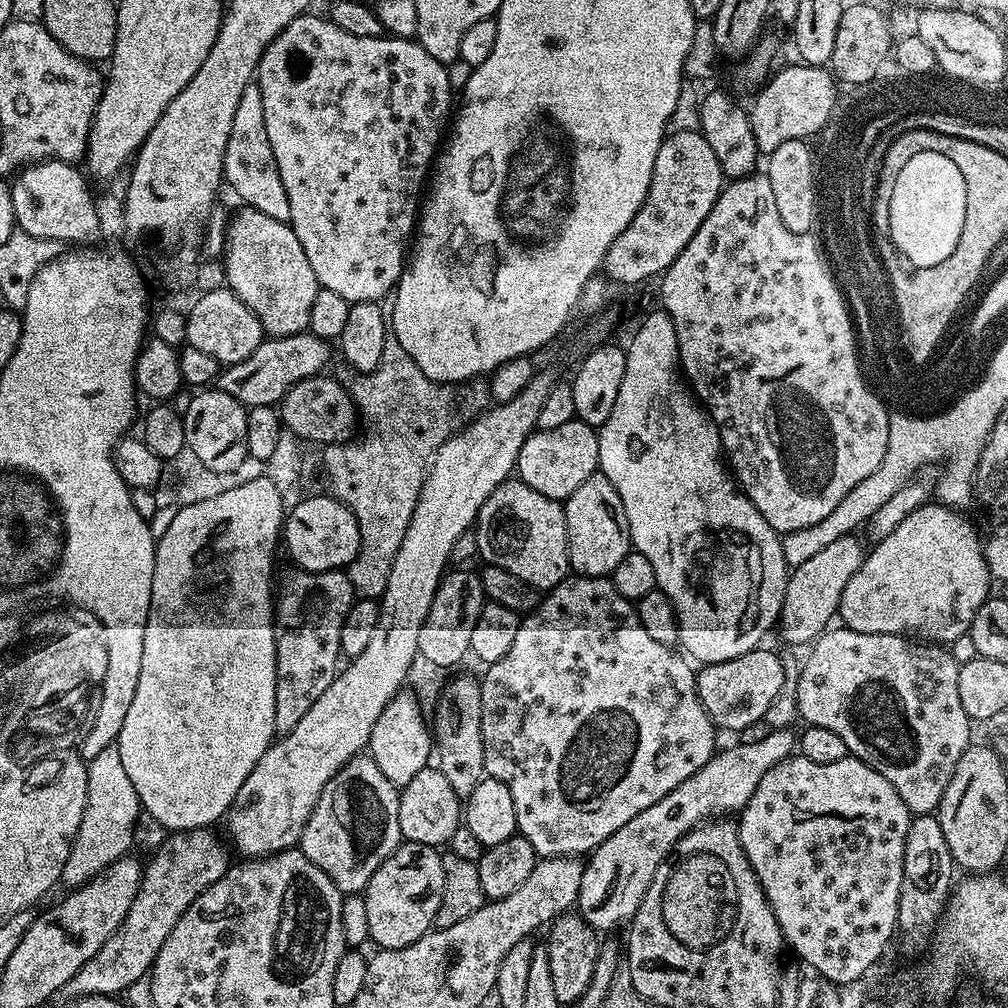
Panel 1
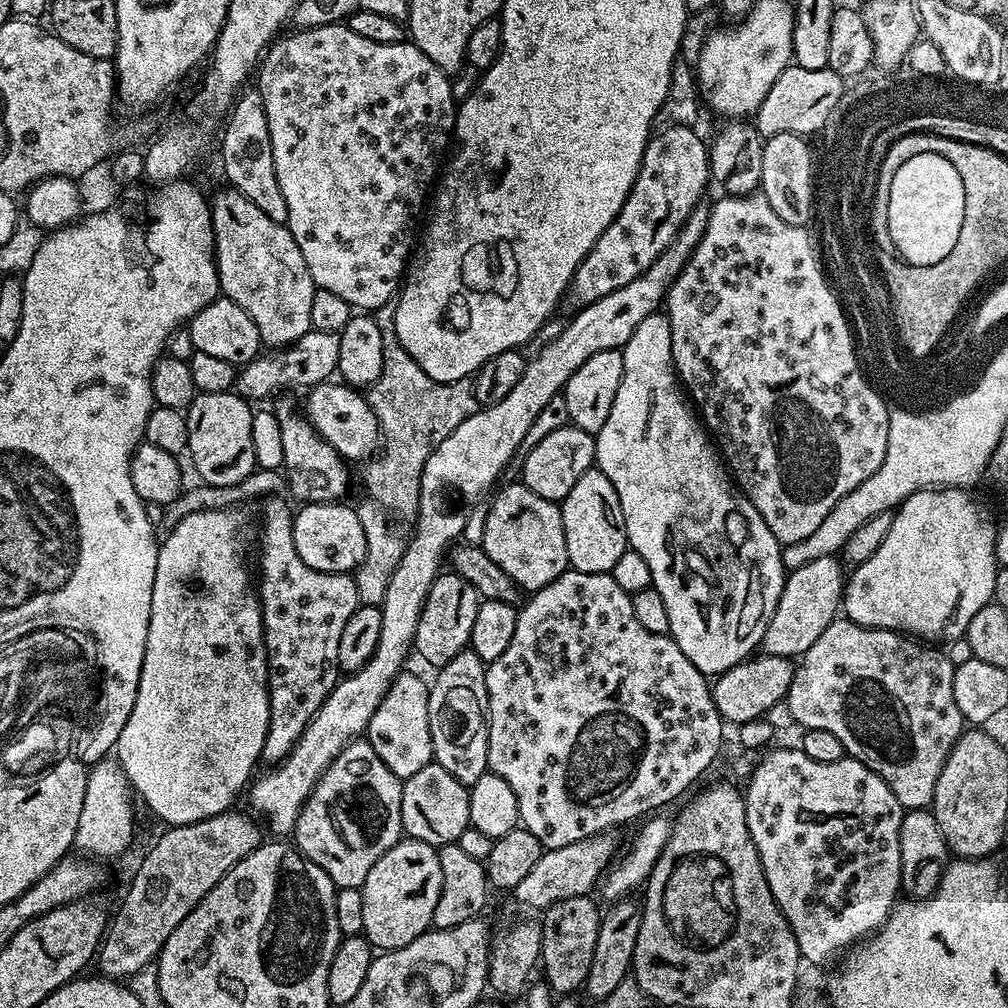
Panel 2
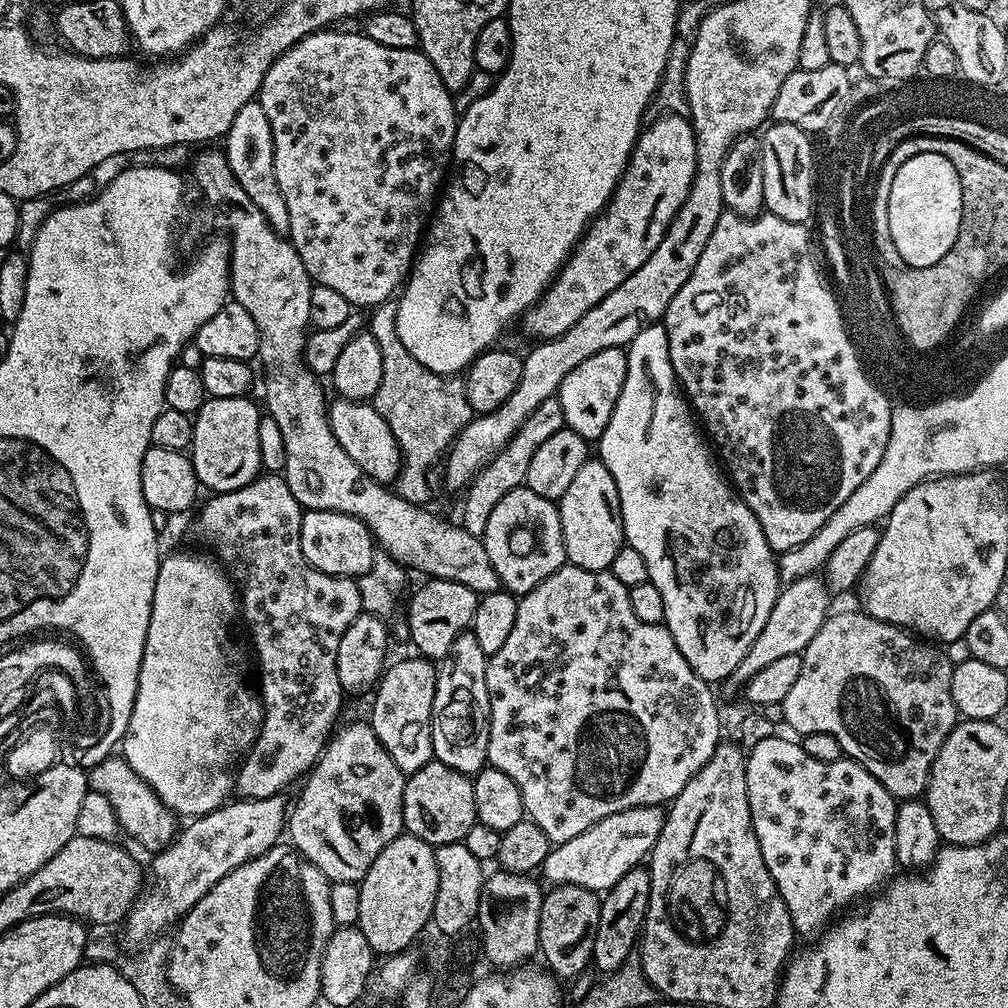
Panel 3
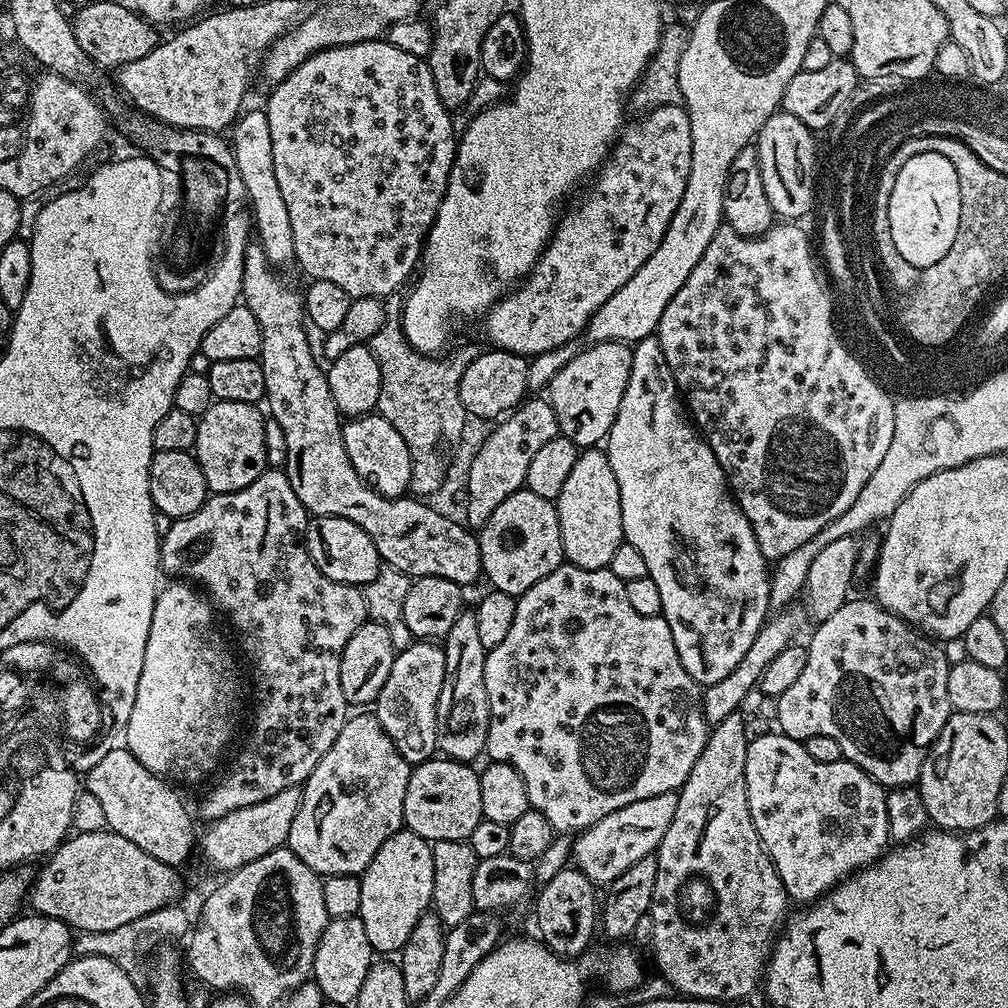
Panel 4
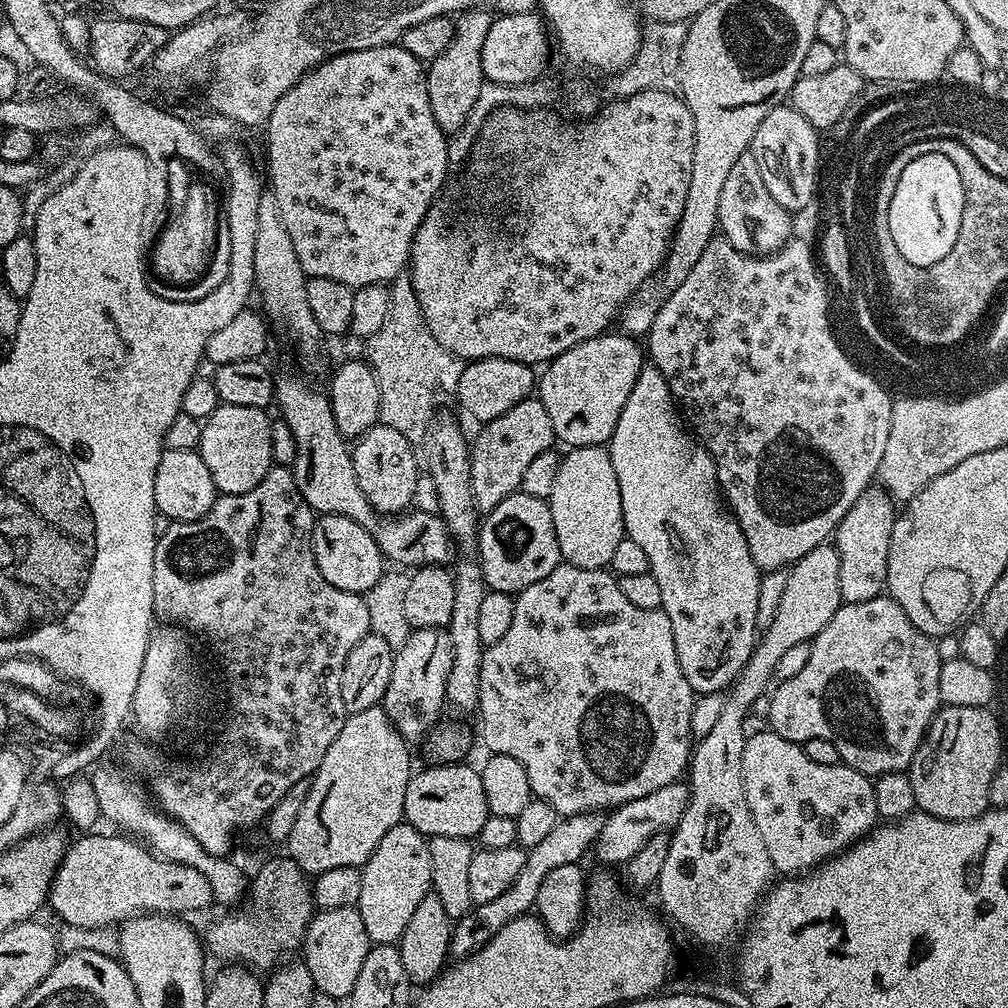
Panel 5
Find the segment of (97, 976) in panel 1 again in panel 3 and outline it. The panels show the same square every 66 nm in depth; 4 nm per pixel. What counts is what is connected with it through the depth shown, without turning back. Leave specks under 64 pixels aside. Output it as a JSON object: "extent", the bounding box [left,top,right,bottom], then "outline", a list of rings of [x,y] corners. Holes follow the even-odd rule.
{"extent":[122,795,290,949],"outline":[[[283,795],[279,796],[267,796],[261,800],[249,800],[247,798],[236,798],[231,802],[225,802],[220,805],[219,808],[215,808],[210,814],[205,816],[198,816],[187,821],[188,824],[177,831],[176,836],[173,840],[166,845],[166,847],[160,849],[159,852],[155,853],[151,857],[152,859],[152,869],[149,867],[146,872],[146,883],[143,885],[142,891],[139,896],[136,897],[136,901],[132,903],[132,908],[128,911],[128,915],[124,917],[122,921],[122,929],[124,928],[124,938],[133,947],[131,949],[139,949],[141,946],[153,941],[157,936],[167,933],[169,929],[173,927],[177,922],[183,920],[185,914],[191,910],[205,894],[208,893],[210,889],[214,887],[222,878],[226,878],[226,874],[230,874],[230,870],[234,870],[238,866],[242,866],[246,862],[250,862],[254,858],[258,858],[262,854],[266,854],[271,848],[277,847],[278,841],[276,840],[281,835],[282,837],[286,832],[286,817],[289,815],[290,808],[286,803],[284,805],[285,797]]]}

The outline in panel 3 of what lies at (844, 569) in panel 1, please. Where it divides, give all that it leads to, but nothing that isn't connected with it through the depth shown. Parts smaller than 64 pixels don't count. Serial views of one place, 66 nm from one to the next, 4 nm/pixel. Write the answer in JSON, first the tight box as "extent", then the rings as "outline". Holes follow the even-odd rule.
{"extent":[722,574,830,693],"outline":[[[816,574],[783,585],[774,602],[774,610],[770,610],[770,618],[766,618],[766,626],[758,630],[758,638],[750,642],[750,650],[746,650],[742,662],[738,662],[738,666],[734,666],[732,673],[723,680],[722,688],[728,692],[739,693],[750,682],[750,678],[754,678],[754,674],[762,670],[762,666],[771,666],[776,659],[787,658],[790,654],[800,656],[830,615],[828,599],[828,586]]]}

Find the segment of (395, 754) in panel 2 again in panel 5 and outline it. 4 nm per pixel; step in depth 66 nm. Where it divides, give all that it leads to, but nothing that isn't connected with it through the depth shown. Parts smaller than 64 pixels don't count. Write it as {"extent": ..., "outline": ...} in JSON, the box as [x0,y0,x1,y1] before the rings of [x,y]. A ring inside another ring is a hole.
{"extent":[382,628,452,746],"outline":[[[417,628],[401,648],[395,649],[394,655],[396,661],[382,707],[390,722],[394,722],[398,734],[402,734],[409,745],[416,746],[436,727],[441,719],[440,711],[446,708],[446,682],[452,665],[450,634],[442,628]]]}

